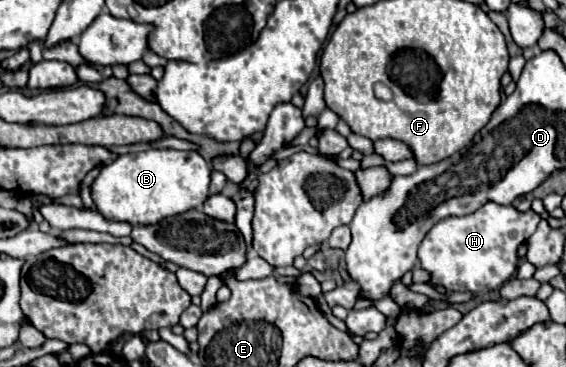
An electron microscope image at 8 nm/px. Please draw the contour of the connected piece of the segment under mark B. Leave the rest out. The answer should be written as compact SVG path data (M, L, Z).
M149 148L137 154L123 154L105 166L91 186L97 212L109 220L137 224L157 224L167 216L187 210L201 210L209 198L211 166L199 152L179 152L171 148Z

